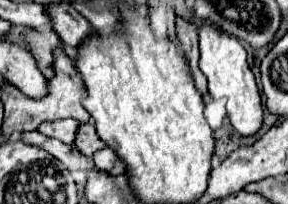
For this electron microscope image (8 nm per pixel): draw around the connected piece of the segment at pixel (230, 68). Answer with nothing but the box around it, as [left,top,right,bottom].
[199,22,263,136]

